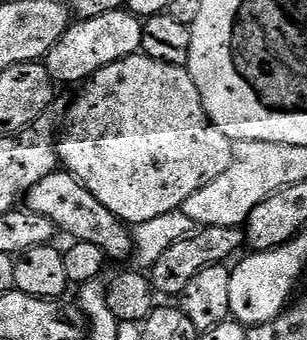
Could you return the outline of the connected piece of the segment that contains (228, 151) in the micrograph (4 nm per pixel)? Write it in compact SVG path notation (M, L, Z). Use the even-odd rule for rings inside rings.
M144 54L128 56L119 62L111 62L111 66L103 66L103 70L99 70L80 85L79 91L81 93L74 98L73 105L69 108L69 117L63 120L63 131L57 142L60 163L63 165L64 171L70 172L89 193L95 198L99 198L99 202L103 202L103 206L107 206L107 210L111 210L111 214L115 214L130 226L150 222L151 219L162 217L163 214L171 214L184 209L187 198L191 198L191 194L195 194L195 190L203 190L203 186L207 186L207 182L215 182L215 178L219 178L219 174L223 174L223 170L227 170L227 166L231 166L234 141L225 137L209 121L209 115L199 98L199 90L191 78L188 67L168 64L164 60L156 60Z

